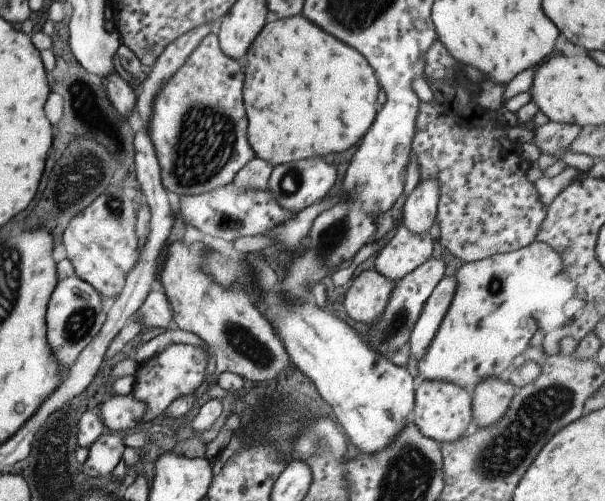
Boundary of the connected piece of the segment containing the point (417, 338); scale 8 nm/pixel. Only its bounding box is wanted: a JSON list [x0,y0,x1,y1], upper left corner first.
[408,275,456,361]

